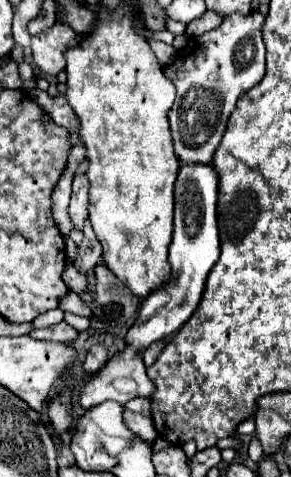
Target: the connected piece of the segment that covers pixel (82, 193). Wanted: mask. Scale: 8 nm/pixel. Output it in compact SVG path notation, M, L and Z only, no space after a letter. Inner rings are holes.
M76 176L72 182L72 198L68 210L74 230L82 232L88 218L88 180L84 180L84 176Z

